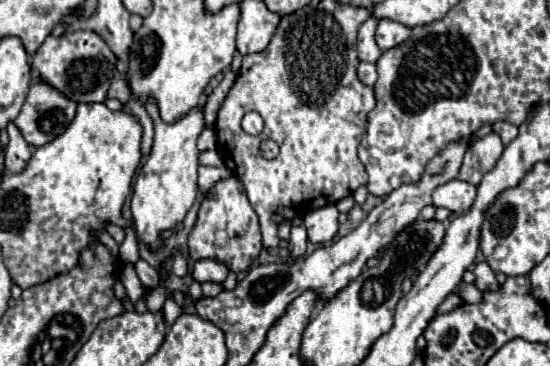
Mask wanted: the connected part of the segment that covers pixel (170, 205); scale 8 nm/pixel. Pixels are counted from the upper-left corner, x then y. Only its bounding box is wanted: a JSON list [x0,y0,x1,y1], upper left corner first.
[132,102,204,252]

